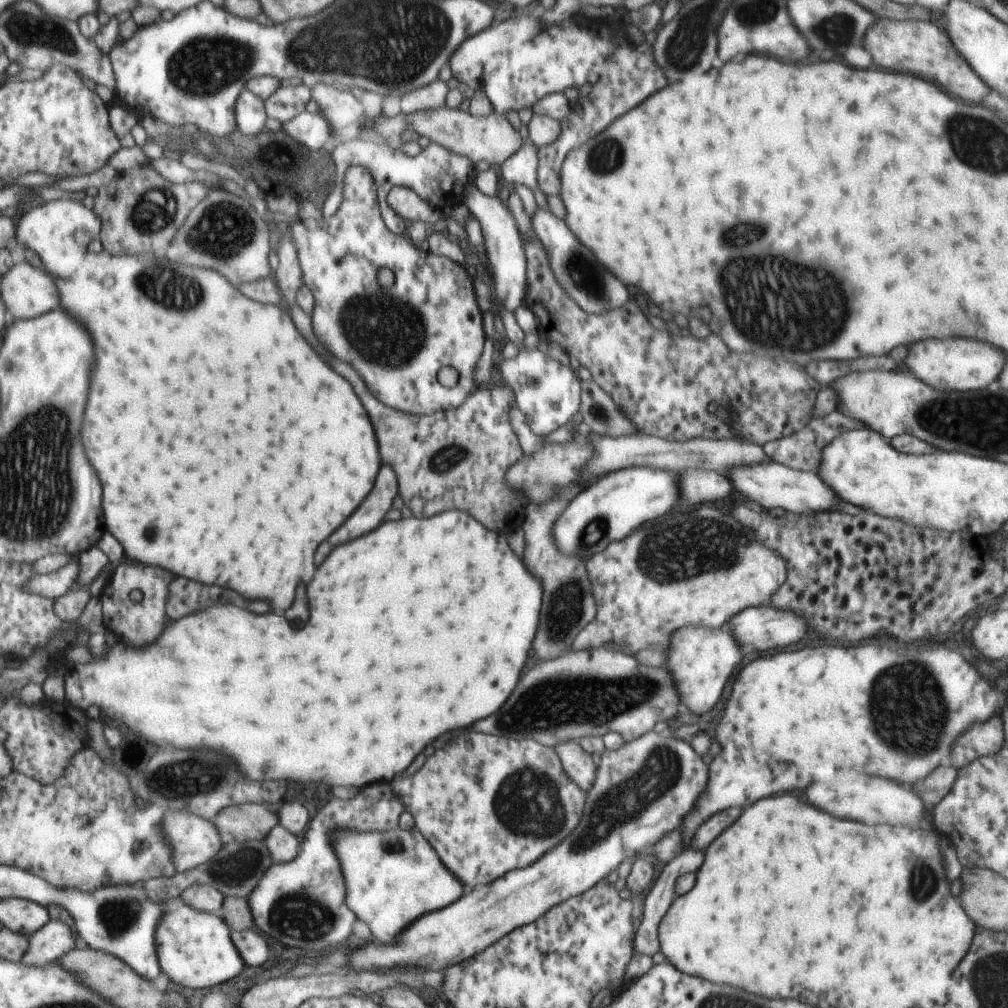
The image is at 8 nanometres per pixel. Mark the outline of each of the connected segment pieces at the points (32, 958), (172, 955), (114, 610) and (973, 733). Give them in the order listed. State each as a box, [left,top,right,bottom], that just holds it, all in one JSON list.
[[21,921,80,967],[158,897,244,988],[98,559,175,646],[947,715,1004,770]]

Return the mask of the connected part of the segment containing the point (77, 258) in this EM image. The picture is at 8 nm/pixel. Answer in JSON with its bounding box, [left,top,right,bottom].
[15,199,103,279]

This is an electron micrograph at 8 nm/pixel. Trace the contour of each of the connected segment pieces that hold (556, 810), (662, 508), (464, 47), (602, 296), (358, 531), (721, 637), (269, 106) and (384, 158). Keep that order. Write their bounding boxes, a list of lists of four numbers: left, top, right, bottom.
[[390,732,587,892],[552,467,678,561],[448,16,540,90],[531,207,632,315],[328,462,399,546],[666,625,740,714],[264,82,311,123],[321,138,476,235]]

